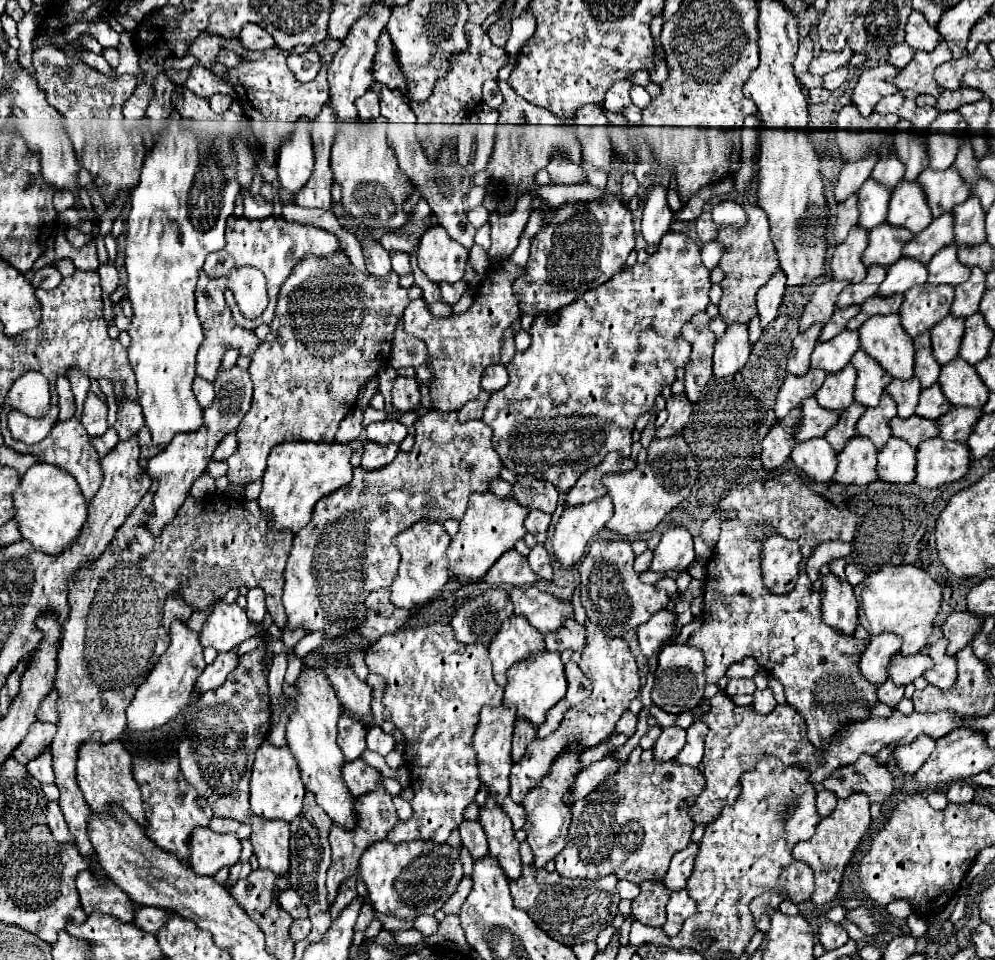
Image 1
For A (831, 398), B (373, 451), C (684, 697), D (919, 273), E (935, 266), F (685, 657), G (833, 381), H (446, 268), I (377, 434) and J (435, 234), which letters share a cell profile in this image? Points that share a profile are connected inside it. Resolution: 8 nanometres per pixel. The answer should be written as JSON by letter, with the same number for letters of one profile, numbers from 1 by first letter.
{"A":1,"B":2,"C":3,"D":4,"E":5,"F":3,"G":1,"H":6,"I":7,"J":6}

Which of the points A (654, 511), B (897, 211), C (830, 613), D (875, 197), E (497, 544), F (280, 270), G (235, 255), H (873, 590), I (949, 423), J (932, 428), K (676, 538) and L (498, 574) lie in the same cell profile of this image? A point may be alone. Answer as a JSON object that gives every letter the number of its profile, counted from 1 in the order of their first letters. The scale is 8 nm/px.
{"A":1,"B":2,"C":3,"D":4,"E":5,"F":6,"G":6,"H":7,"I":8,"J":9,"K":10,"L":11}

